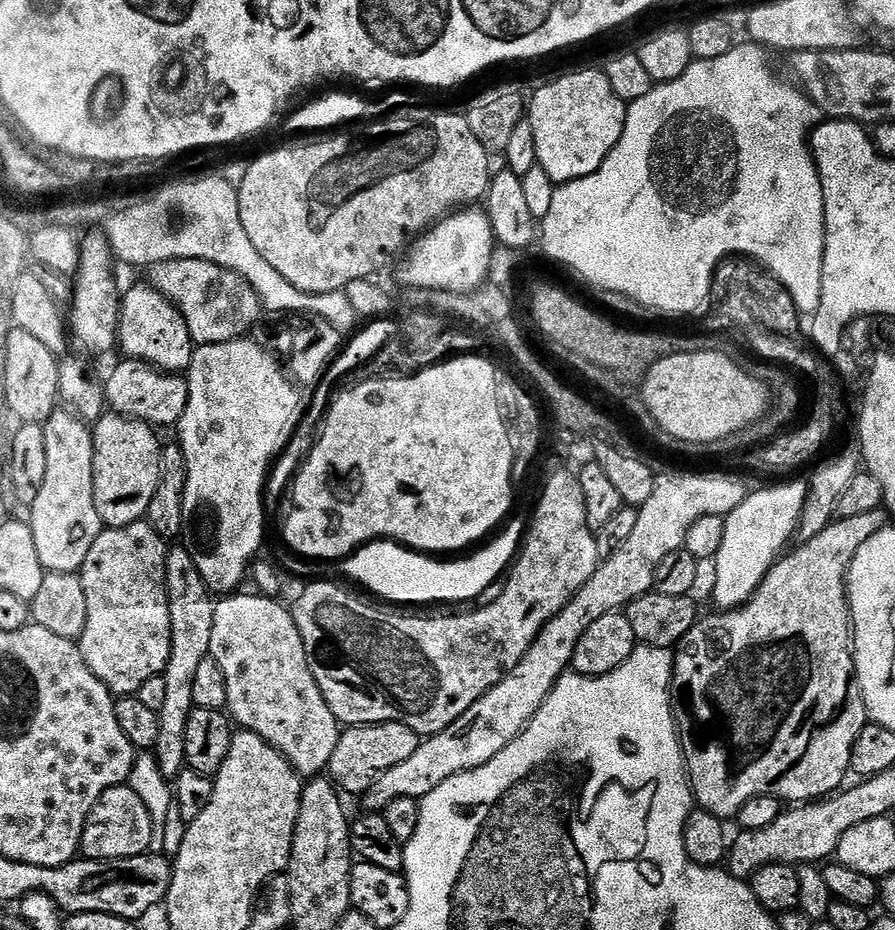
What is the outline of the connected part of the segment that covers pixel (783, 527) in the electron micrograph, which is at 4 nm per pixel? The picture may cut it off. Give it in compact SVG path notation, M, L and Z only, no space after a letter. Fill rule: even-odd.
M804 478L788 480L785 484L772 484L769 488L757 487L750 494L750 498L742 502L742 506L738 506L729 516L724 517L722 546L718 546L718 554L714 558L716 573L712 576L712 600L716 603L717 609L740 608L756 593L758 586L766 578L766 574L774 567L776 561L785 555L786 549L793 543L807 497L808 480Z

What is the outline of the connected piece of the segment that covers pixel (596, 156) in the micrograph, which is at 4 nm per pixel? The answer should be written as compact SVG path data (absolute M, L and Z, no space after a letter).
M599 67L568 72L542 85L530 96L526 108L526 118L534 132L537 165L550 174L557 186L594 174L610 150L614 150L618 138L622 138L627 113L628 104L614 94L606 74Z

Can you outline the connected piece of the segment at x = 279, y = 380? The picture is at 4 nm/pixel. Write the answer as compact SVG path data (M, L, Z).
M252 338L199 345L192 355L186 379L188 401L178 425L178 443L186 466L182 518L185 525L191 526L200 508L209 508L216 519L216 537L212 544L191 545L190 551L205 578L247 577L264 544L264 479L272 459L291 442L304 416L301 389L290 379L279 359Z

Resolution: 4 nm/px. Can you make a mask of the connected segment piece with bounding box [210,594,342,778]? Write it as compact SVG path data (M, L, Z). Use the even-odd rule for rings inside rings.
M263 594L251 595L216 600L210 655L218 666L222 666L222 675L226 677L226 711L241 729L258 734L258 738L282 753L301 777L321 775L327 769L330 758L334 758L334 746L338 746L342 725L330 706L326 706L322 690L318 682L314 682L314 674L310 674L306 646L302 646L302 634L298 634L291 611L283 608L279 599Z

